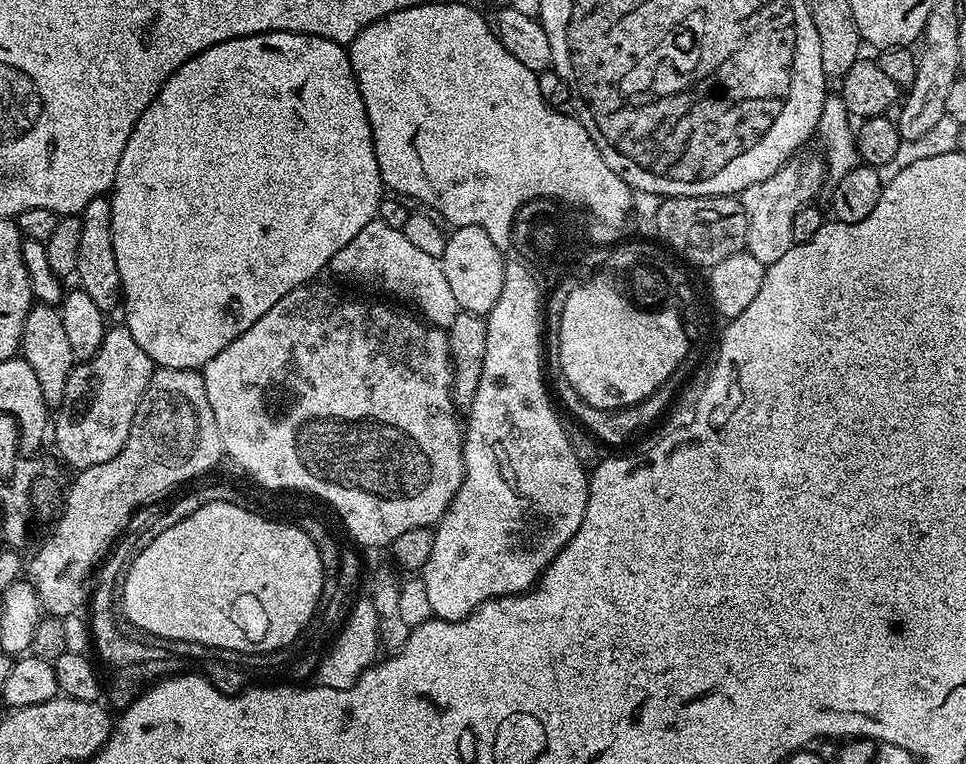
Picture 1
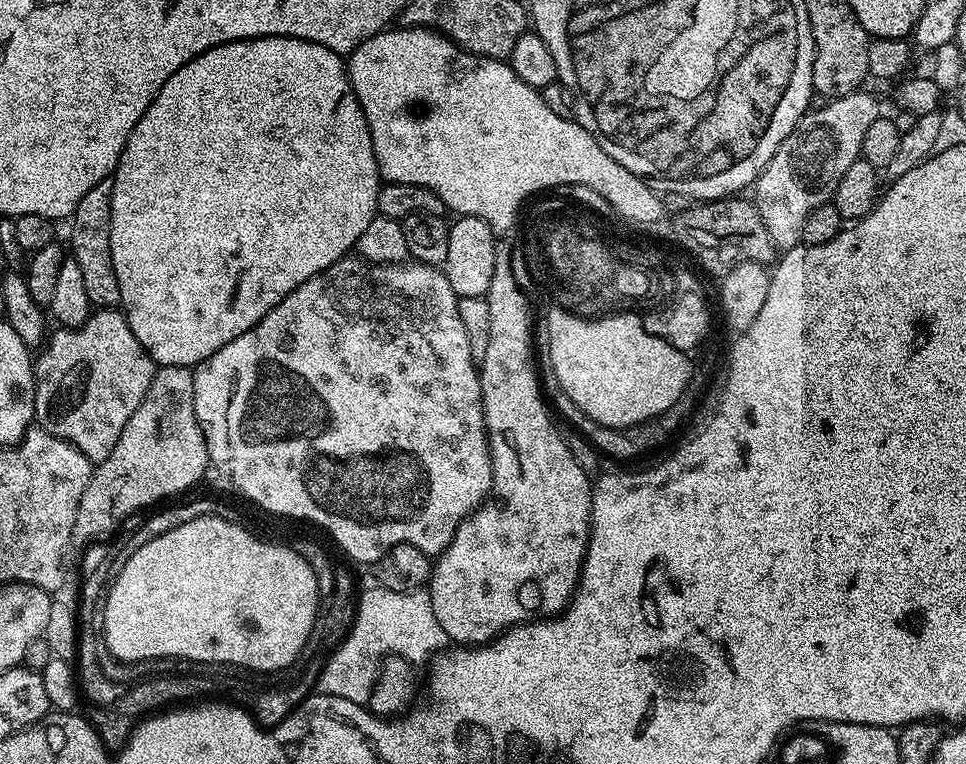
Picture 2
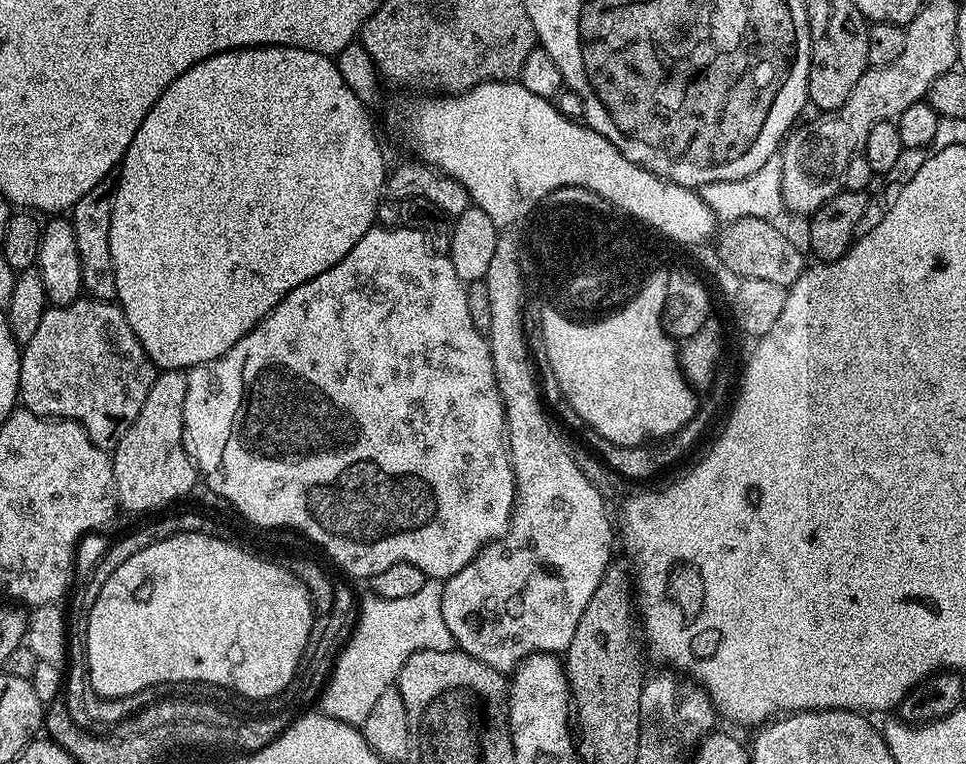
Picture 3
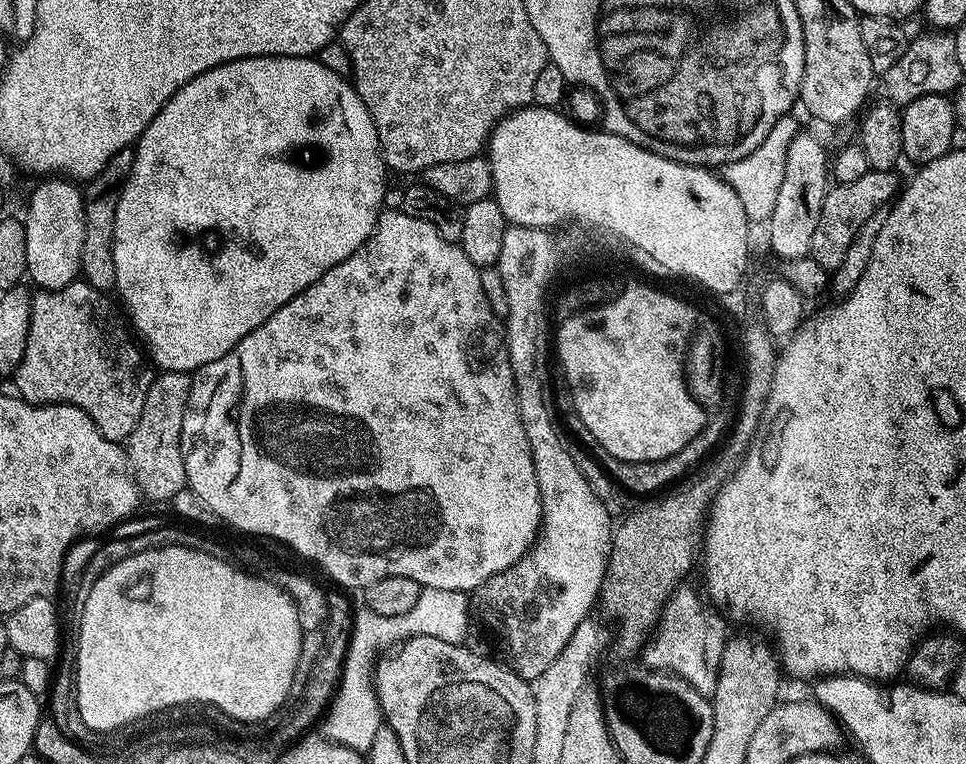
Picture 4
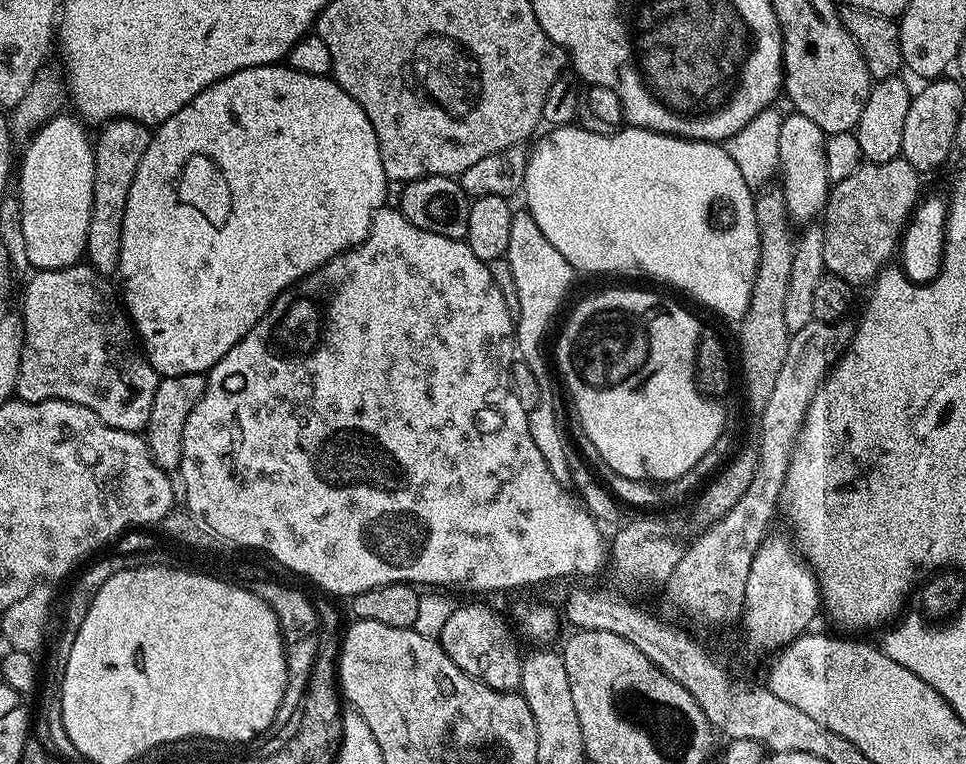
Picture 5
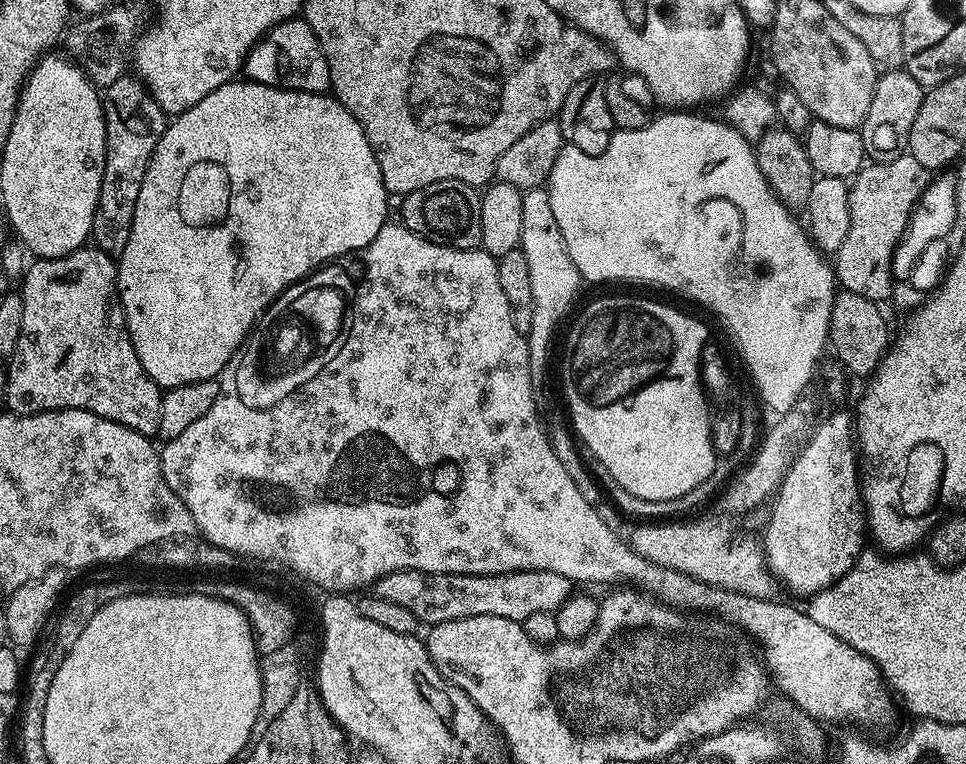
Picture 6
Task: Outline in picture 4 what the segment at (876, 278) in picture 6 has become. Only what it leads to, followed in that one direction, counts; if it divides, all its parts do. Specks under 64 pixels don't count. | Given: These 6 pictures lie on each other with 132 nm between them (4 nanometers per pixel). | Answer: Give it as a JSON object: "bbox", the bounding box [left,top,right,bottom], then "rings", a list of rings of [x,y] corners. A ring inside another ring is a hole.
{"bbox":[810,170,902,270],"rings":[[[870,170],[854,182],[836,184],[827,189],[813,238],[810,241],[810,255],[814,262],[818,262],[818,266],[829,270],[835,270],[839,266],[854,236],[858,234],[858,230],[862,229],[863,223],[870,219],[876,211],[893,203],[902,184],[902,180],[899,180],[896,175],[895,171]]]}

